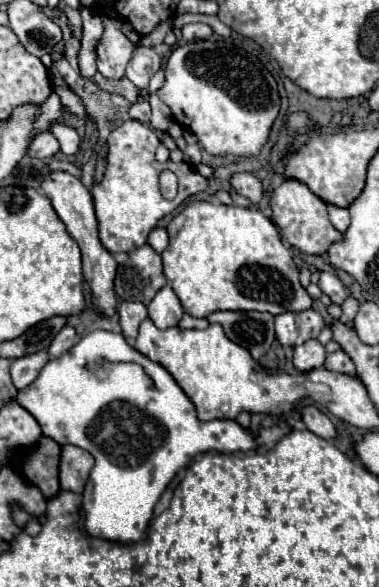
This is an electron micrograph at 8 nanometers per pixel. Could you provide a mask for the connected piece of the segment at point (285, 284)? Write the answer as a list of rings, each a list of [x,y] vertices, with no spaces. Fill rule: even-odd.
[[[191,202],[169,222],[167,230],[169,246],[161,254],[163,272],[187,314],[207,318],[217,310],[259,310],[275,316],[313,306],[311,296],[299,284],[291,250],[259,210]]]

